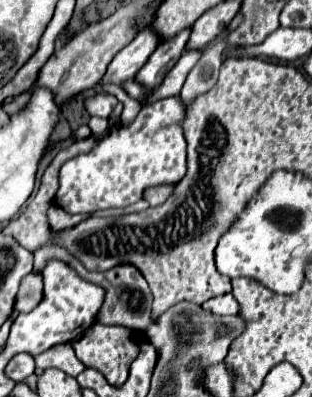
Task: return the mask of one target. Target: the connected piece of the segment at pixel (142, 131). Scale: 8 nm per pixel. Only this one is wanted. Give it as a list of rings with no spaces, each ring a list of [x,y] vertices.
[[[167,97],[143,107],[129,127],[113,127],[87,155],[77,155],[63,163],[55,203],[67,213],[127,207],[139,201],[147,187],[181,181],[187,157],[183,119],[185,105],[181,97]]]

